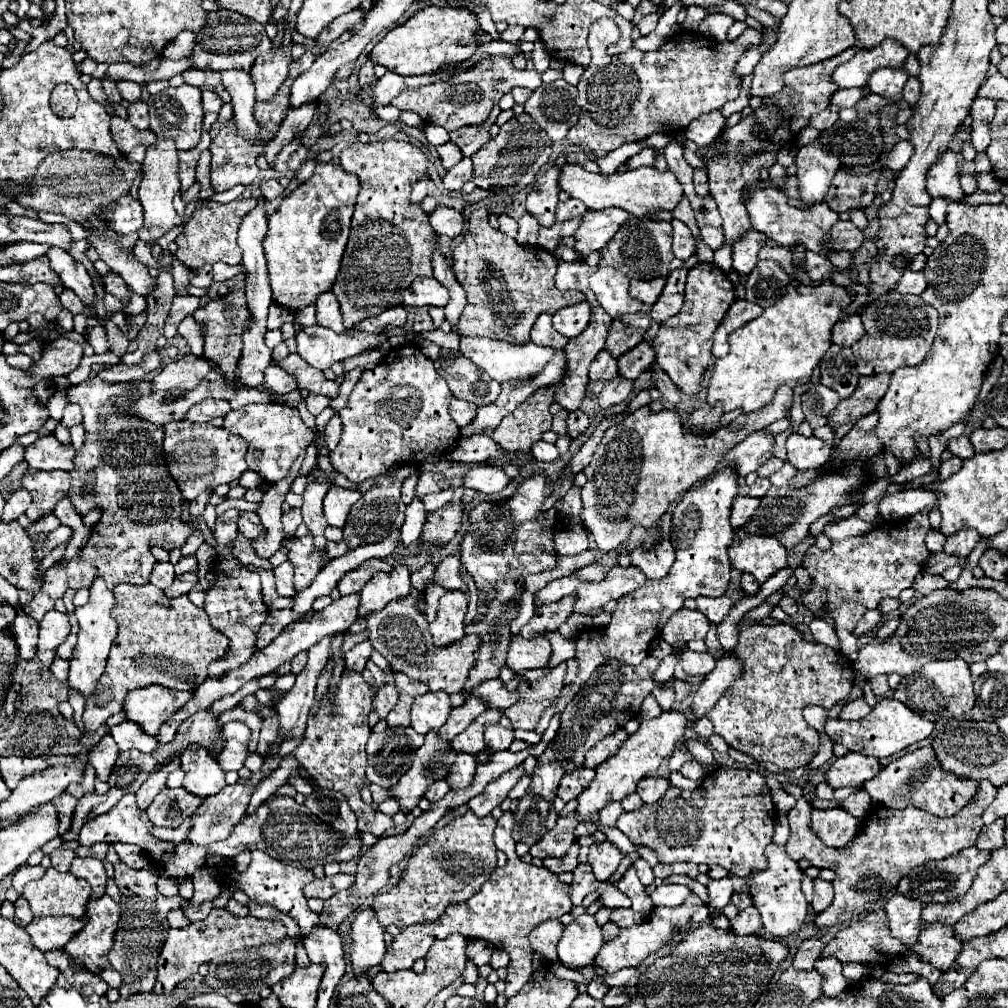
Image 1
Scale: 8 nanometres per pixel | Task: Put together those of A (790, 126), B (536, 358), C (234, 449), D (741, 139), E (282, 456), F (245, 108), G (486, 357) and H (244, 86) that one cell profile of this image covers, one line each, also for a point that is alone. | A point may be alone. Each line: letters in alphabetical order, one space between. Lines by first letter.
A D
B G
C
E
F H

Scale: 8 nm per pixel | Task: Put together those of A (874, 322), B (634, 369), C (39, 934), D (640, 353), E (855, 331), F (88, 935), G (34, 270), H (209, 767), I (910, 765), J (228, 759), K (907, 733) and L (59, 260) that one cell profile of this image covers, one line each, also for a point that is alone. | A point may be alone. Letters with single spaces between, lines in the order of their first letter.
A
B D
C
E
F
G
H
I
J
K
L

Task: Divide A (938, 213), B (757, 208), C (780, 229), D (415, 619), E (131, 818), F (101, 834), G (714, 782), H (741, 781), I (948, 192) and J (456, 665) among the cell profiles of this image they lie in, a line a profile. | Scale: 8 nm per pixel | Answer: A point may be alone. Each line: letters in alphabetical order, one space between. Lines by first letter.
A
B C
D J
E F
G H
I

